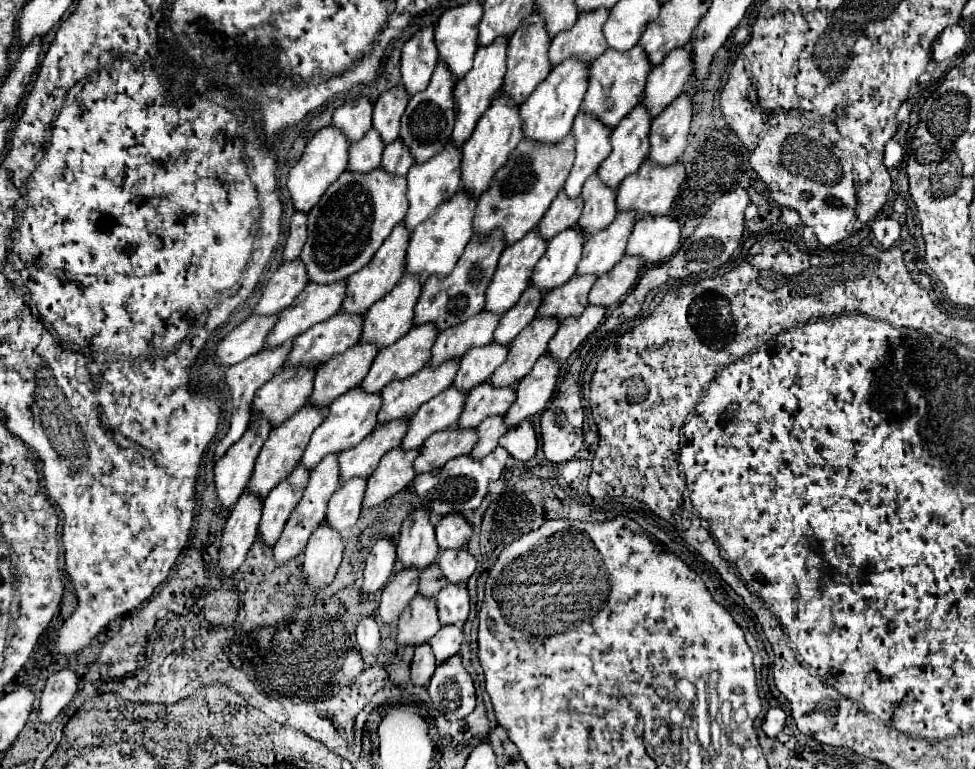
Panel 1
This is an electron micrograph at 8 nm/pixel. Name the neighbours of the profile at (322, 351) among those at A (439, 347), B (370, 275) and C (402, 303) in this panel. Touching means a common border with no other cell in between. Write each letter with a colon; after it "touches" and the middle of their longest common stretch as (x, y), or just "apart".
A: apart
B: touches (351, 312)
C: touches (362, 327)

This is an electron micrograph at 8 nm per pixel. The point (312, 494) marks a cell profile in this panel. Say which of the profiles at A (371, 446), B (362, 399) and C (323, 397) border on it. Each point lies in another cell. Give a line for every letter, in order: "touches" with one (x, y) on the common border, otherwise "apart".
A: touches (339, 468)
B: touches (323, 459)
C: apart

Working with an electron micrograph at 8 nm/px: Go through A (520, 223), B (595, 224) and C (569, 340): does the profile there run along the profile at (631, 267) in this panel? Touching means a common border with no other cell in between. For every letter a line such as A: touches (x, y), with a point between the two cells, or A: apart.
A: apart
B: apart
C: touches (598, 305)

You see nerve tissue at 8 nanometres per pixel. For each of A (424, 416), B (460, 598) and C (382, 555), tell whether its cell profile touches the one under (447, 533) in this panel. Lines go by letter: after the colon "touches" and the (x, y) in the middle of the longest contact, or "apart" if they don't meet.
A: apart
B: apart
C: apart

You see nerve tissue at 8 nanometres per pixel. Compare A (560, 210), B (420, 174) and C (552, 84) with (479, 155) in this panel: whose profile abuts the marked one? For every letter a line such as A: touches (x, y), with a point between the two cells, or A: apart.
A: apart
B: touches (460, 166)
C: touches (521, 120)

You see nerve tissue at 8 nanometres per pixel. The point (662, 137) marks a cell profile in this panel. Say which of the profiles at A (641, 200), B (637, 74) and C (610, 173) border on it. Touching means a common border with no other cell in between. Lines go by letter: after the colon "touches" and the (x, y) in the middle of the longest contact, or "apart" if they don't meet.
A: touches (662, 164)
B: apart
C: touches (648, 138)

